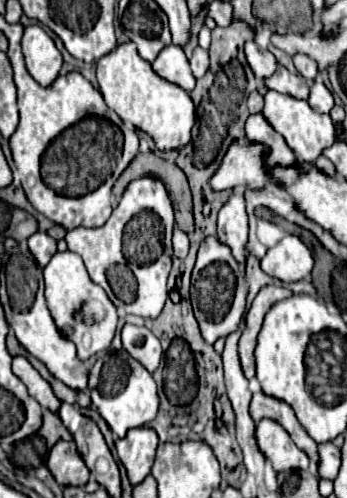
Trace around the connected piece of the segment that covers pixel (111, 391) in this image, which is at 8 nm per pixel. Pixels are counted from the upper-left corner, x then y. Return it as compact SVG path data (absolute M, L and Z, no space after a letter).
M106 349L98 357L94 367L90 369L88 389L90 389L92 403L98 407L100 415L118 437L124 437L128 429L148 425L158 413L160 399L158 399L158 389L152 375L136 359L132 359L124 349L120 351Z

